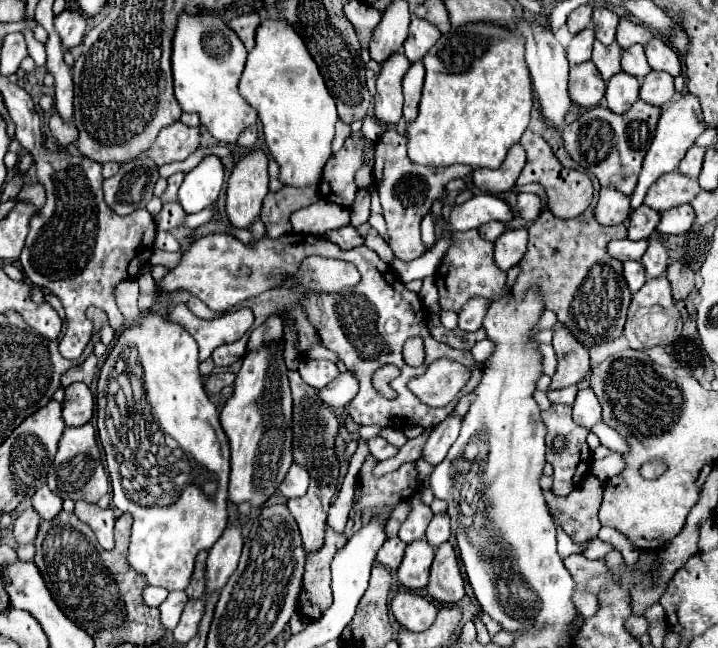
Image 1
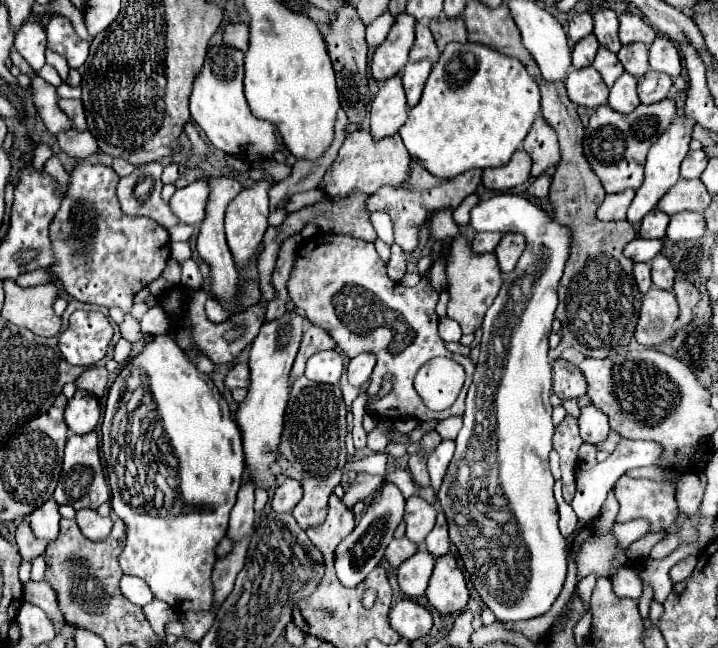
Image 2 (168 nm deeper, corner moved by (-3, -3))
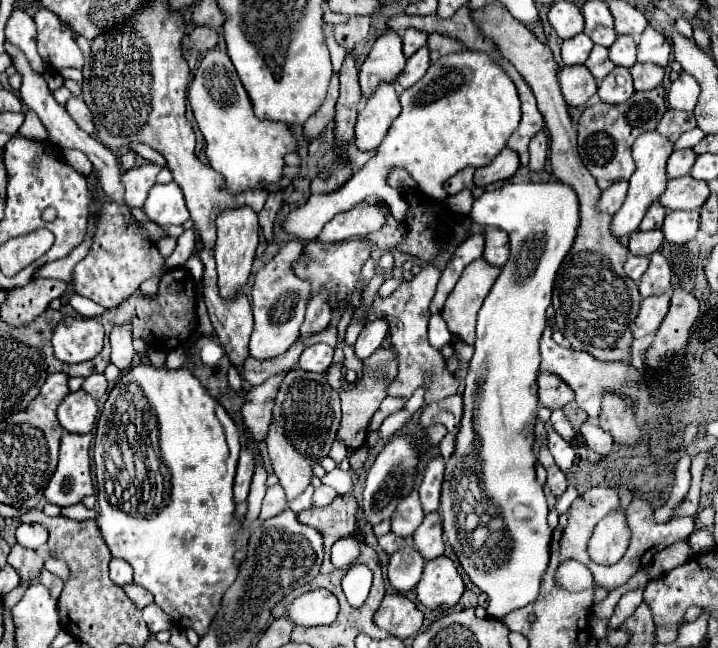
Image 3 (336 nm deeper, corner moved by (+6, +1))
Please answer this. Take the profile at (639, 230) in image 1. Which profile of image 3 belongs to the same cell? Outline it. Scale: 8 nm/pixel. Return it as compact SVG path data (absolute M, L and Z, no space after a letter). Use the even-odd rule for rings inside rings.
M656 201L650 205L648 213L644 215L642 223L640 223L640 229L642 231L650 231L650 229L660 229L662 223L664 223L664 217L666 217L666 209Z

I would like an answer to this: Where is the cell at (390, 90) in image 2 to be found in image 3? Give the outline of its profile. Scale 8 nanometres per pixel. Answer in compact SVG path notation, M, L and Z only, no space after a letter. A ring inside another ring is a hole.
M380 83L380 87L376 89L376 93L364 103L364 109L358 113L358 121L356 121L356 137L354 143L360 151L374 151L382 139L386 137L392 121L398 117L400 113L400 103L398 103L398 95L394 91L392 83Z

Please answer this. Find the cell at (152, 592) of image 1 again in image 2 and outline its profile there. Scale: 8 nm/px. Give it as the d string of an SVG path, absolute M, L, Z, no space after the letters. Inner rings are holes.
M123 575L121 591L131 603L135 603L139 607L145 607L155 599L153 591L149 589L149 585L145 585L145 581L141 581L137 577L129 577L129 575Z

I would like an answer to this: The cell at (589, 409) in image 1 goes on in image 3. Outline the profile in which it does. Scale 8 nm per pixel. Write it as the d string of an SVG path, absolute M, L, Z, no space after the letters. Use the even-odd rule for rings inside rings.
M586 421L586 423L580 427L580 433L582 433L584 443L586 443L586 445L588 445L592 451L600 453L602 457L610 453L612 445L614 445L612 435L610 435L610 433L606 433L606 431L602 431L602 429L600 429L596 423Z

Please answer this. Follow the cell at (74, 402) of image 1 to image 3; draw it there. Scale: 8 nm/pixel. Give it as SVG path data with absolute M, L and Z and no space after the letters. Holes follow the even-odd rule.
M86 391L70 393L58 407L58 421L70 433L90 433L98 415L98 403Z

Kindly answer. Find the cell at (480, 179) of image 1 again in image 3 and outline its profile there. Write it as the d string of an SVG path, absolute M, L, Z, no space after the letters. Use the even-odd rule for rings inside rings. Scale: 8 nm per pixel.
M506 147L490 165L476 169L476 173L474 173L474 185L476 187L486 187L486 185L490 185L494 181L510 179L516 173L518 167L520 167L518 155L512 149Z

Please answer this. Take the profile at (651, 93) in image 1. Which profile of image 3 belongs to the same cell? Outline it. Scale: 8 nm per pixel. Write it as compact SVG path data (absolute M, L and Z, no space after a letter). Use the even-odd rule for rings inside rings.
M636 63L630 69L630 73L632 73L632 79L634 79L634 89L636 91L654 89L664 79L664 69L660 65L652 65L652 63Z

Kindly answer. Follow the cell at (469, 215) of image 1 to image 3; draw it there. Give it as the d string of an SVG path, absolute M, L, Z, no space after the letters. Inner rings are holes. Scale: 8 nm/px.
M548 181L548 183L508 183L496 191L484 191L472 205L470 211L470 219L474 223L480 225L492 225L492 227L500 227L502 231L508 233L510 237L510 259L506 261L506 265L502 267L500 277L496 279L492 291L488 293L480 313L478 313L478 325L476 325L476 351L474 357L468 365L468 375L466 375L466 389L464 389L464 417L460 423L460 431L458 431L458 439L456 439L456 451L454 455L448 459L446 463L446 475L444 475L444 489L442 489L442 507L440 513L444 515L444 535L448 537L454 553L458 555L464 571L470 575L472 583L476 587L480 587L480 591L488 593L490 597L490 605L488 605L488 615L490 617L504 617L516 609L526 607L528 603L532 603L538 597L540 591L540 579L544 569L548 567L548 559L550 559L550 537L552 537L552 529L546 523L546 515L548 515L548 505L546 505L546 497L542 487L536 481L536 471L534 471L534 451L532 451L532 443L534 443L534 423L536 423L536 409L538 409L538 389L536 389L536 377L538 377L538 365L540 365L540 351L538 351L538 341L542 337L544 331L544 323L546 323L546 309L550 305L552 299L552 287L554 287L554 279L556 279L556 271L560 267L560 263L564 261L564 257L568 255L568 251L574 245L576 233L578 233L578 225L580 225L580 203L576 197L576 191L570 185L564 185L562 181Z

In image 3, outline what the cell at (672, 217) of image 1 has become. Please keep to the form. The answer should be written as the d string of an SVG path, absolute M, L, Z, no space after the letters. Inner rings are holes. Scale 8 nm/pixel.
M668 211L666 221L662 225L664 237L676 245L692 241L698 231L698 219L698 211Z

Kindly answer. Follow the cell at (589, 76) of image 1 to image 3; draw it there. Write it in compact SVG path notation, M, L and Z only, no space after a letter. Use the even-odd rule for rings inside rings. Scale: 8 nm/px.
M574 65L574 67L564 67L558 75L562 95L568 105L586 105L590 97L596 93L598 85L592 73L584 65Z

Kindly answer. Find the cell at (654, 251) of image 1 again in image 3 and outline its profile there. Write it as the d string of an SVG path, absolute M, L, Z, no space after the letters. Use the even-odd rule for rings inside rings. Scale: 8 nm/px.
M654 253L650 257L650 267L646 269L644 277L638 281L638 289L642 297L660 295L670 287L670 265L662 253Z

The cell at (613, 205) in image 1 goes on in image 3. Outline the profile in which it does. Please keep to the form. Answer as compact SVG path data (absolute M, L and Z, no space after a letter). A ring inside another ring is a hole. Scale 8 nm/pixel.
M618 181L616 185L608 187L608 189L602 193L602 197L600 197L598 209L600 209L602 213L614 215L614 213L622 207L622 203L624 203L624 199L626 199L626 191L628 191L628 181Z

